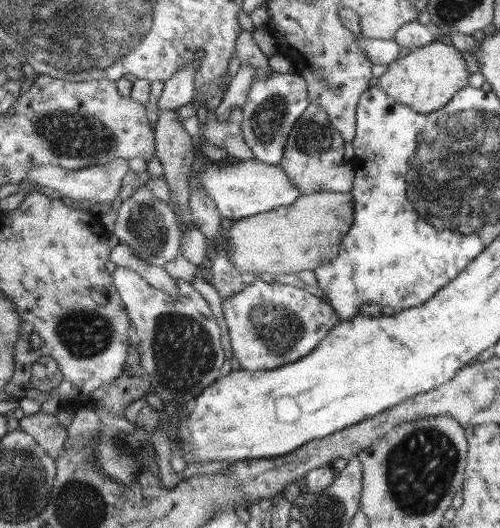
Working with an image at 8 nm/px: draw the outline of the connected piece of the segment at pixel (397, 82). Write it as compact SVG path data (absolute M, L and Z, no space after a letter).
M432 41L411 49L406 56L388 65L386 71L377 77L376 86L394 101L416 113L427 114L444 107L454 93L466 87L469 74L462 54L454 46Z

